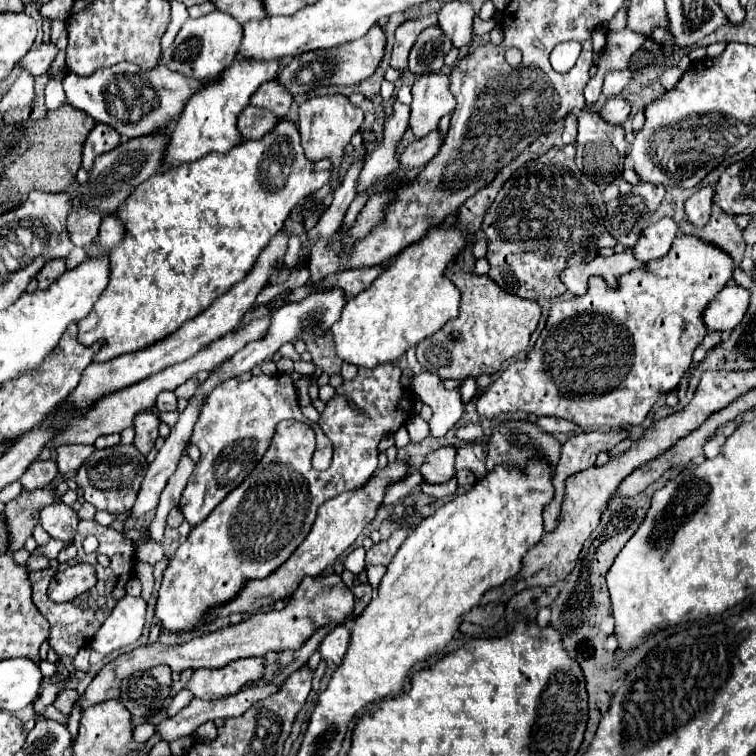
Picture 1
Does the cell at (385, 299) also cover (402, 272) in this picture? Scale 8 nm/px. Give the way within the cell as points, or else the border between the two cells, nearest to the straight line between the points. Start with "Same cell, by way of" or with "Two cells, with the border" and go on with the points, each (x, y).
Same cell, by way of (386, 294)

